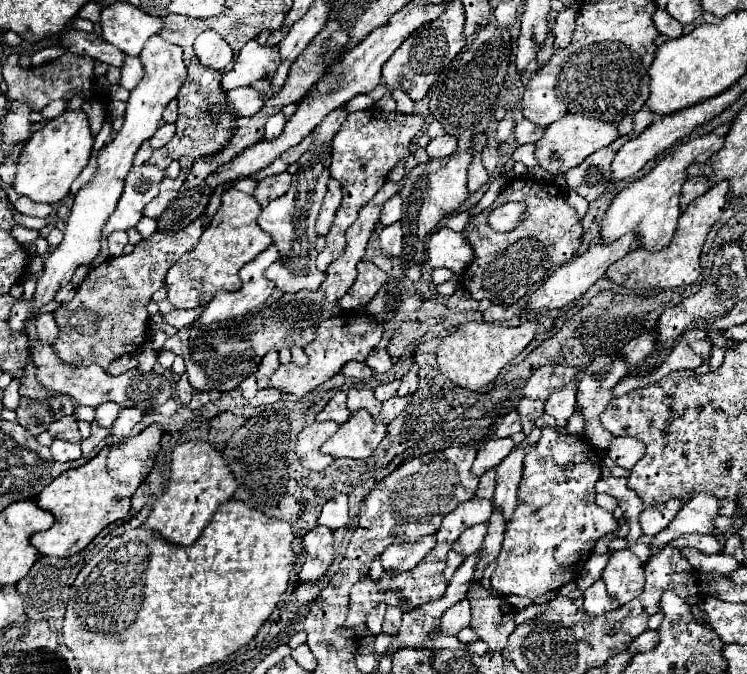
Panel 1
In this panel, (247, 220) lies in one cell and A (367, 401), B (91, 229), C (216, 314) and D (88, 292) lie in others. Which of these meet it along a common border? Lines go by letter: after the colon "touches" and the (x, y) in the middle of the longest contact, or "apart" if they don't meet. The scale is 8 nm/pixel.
A: apart
B: apart
C: touches (239, 276)
D: touches (180, 257)

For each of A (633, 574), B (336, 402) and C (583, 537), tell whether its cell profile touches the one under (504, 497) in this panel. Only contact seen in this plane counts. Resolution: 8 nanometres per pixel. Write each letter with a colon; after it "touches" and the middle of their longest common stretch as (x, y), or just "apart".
A: apart
B: apart
C: touches (518, 486)

